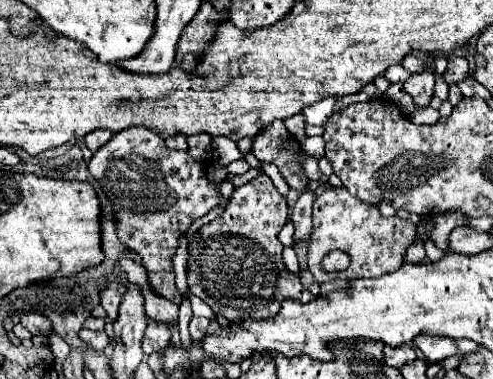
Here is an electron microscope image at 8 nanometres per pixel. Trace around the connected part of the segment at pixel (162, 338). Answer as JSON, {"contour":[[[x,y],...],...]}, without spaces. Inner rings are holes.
{"contour":[[[151,321],[145,329],[145,335],[143,335],[143,353],[151,355],[155,351],[161,351],[167,347],[169,341],[171,341],[169,325],[159,323],[159,321]]]}

